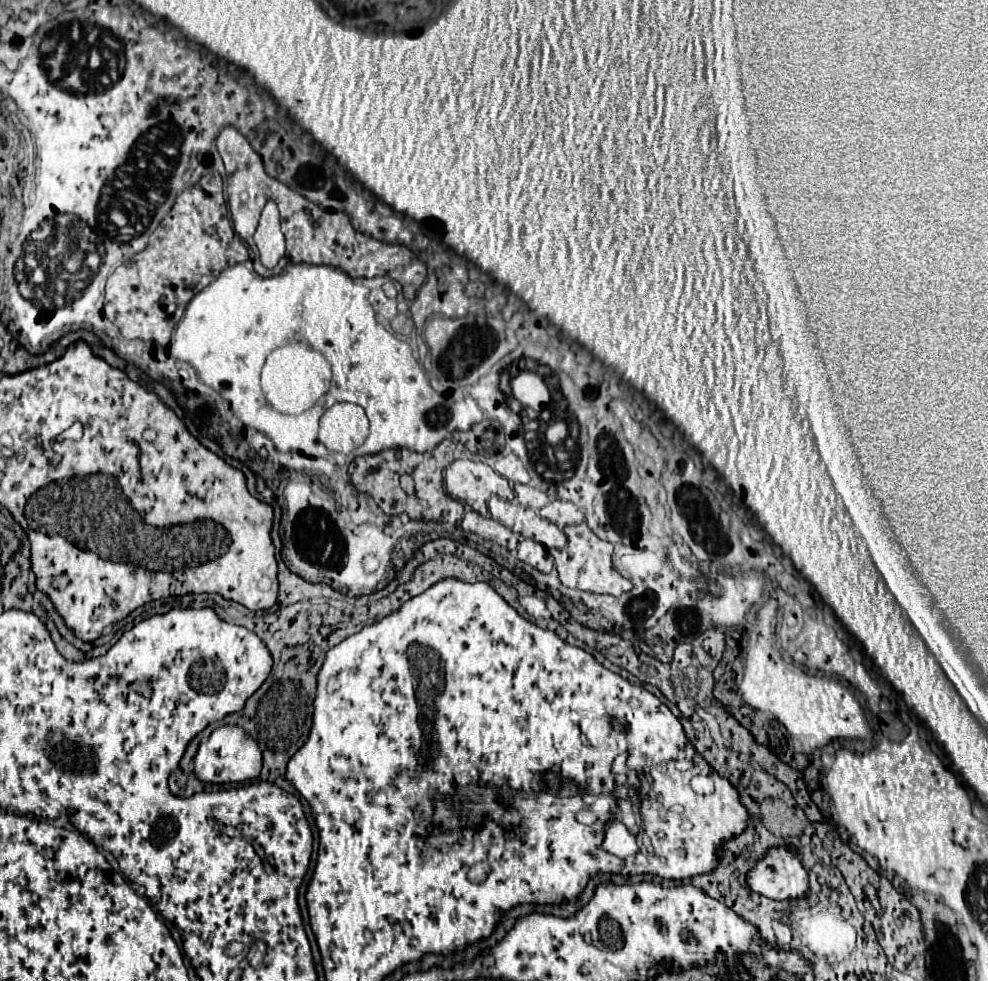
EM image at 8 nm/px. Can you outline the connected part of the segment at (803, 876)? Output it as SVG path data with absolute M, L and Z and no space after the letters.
M792 844L772 846L754 862L747 883L748 888L760 896L772 900L794 900L808 892L808 872Z

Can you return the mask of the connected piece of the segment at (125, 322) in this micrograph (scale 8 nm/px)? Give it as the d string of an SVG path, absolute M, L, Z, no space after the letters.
M212 170L204 174L198 184L186 188L150 236L146 250L136 254L132 262L116 268L114 276L108 278L104 314L118 326L124 338L152 340L166 346L192 296L206 288L224 268L248 260L248 250L228 218L220 186L222 178Z

